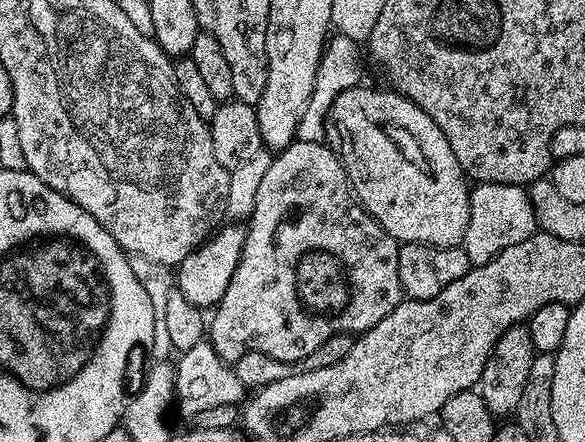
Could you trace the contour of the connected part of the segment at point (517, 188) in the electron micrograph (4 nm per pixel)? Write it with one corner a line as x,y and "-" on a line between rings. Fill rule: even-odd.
502,183
475,184
470,189
470,214
468,231
461,248
466,250
471,266
488,263
500,251
524,243
539,228
537,217
530,202
529,192
521,185

